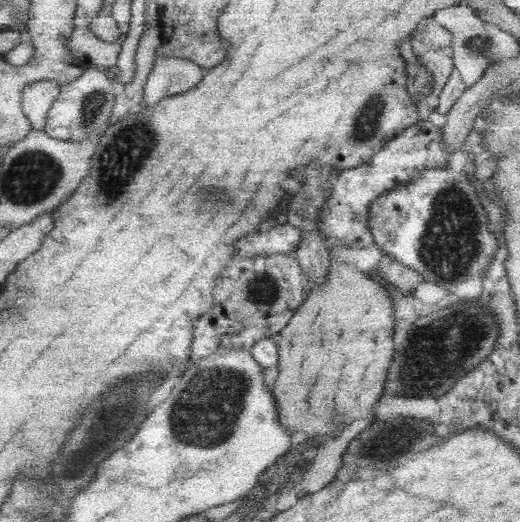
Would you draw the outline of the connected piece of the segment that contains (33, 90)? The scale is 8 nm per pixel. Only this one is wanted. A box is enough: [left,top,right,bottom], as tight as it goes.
[23,81,61,130]

